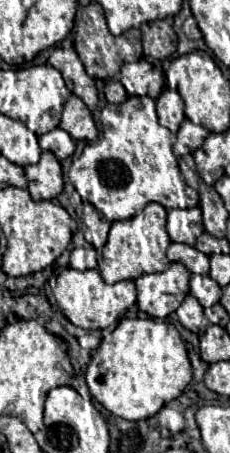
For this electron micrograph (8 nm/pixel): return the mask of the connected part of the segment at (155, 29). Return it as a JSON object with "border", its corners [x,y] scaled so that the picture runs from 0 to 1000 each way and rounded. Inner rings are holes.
{"border":[[[683,44],[622,51],[613,60],[622,77],[622,117],[630,126],[674,126],[674,130],[726,130],[761,117],[770,95],[761,95],[761,73],[726,44]]]}

